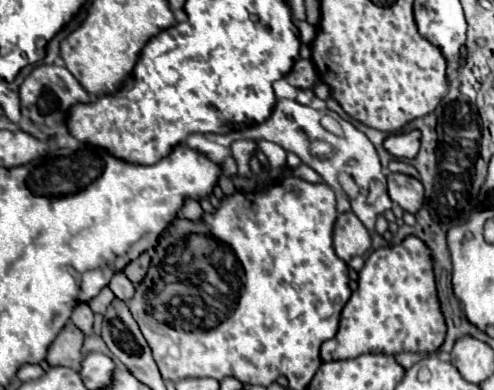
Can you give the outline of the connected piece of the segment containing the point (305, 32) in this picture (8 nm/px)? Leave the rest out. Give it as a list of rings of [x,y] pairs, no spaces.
[[[296,22],[296,24],[298,24],[298,30],[300,30],[300,40],[304,44],[310,44],[316,38],[316,28],[308,22]]]

